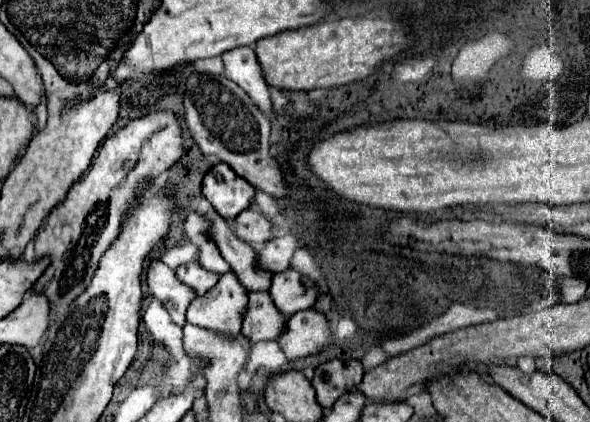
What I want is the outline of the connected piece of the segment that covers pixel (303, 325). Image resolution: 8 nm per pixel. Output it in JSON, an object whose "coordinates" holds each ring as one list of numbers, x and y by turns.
{"coordinates":[[300,310,292,314,286,320,284,332,278,338,282,352,290,360,316,354,328,342,330,342,328,320,314,310]]}

